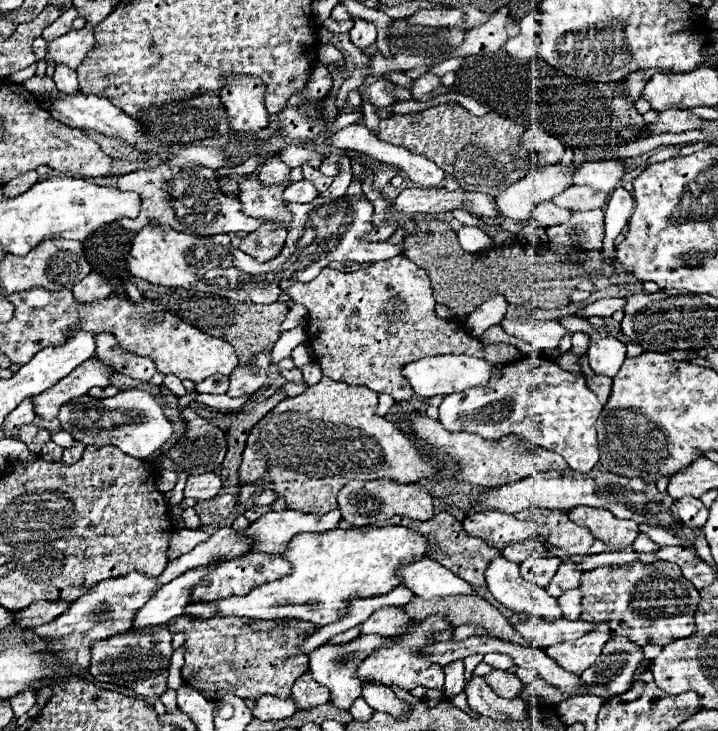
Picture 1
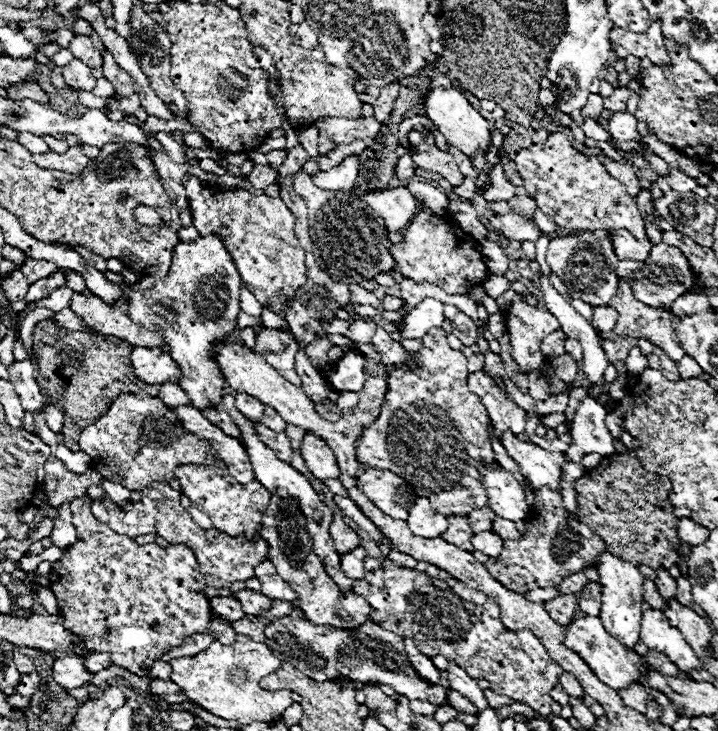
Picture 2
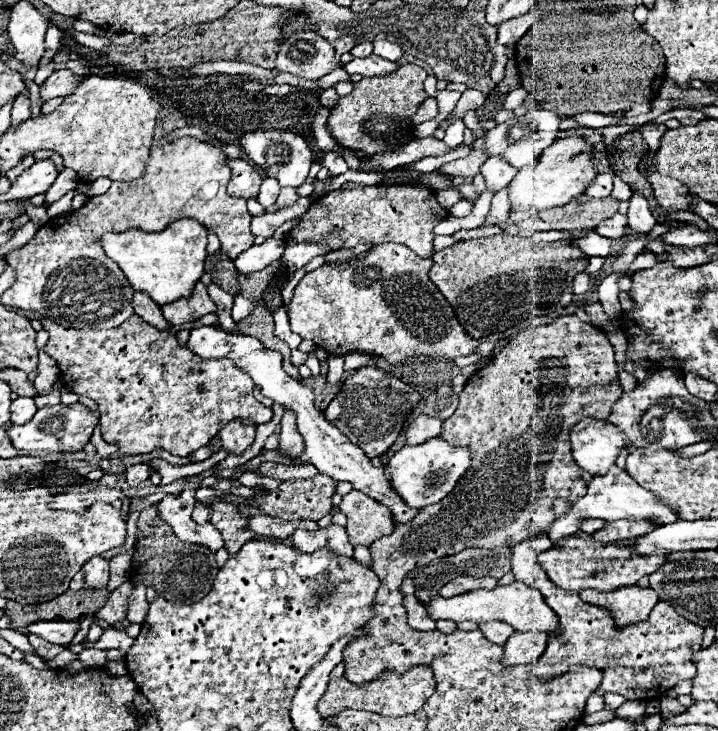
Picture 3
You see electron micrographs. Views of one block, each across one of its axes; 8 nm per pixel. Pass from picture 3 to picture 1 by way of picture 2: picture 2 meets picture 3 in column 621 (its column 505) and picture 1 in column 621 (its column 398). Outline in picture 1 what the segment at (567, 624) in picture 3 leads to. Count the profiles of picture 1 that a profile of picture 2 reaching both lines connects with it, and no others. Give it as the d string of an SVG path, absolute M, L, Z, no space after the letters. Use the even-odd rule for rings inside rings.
M632 562L632 570L620 570L630 566L600 568L596 574L584 572L580 578L582 590L582 620L608 622L616 636L626 636L638 646L658 644L666 646L678 638L694 634L694 612L700 604L700 594L688 582L680 568L670 562ZM622 594L622 596L620 596Z

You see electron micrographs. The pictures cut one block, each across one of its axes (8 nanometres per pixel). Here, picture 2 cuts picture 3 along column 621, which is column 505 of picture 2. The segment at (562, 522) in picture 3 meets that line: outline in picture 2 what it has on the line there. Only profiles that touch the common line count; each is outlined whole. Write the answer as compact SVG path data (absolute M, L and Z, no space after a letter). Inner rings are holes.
M484 464L478 468L482 486L486 488L488 506L496 512L496 516L504 520L524 520L530 512L526 504L526 496L518 480L504 470L500 464Z

